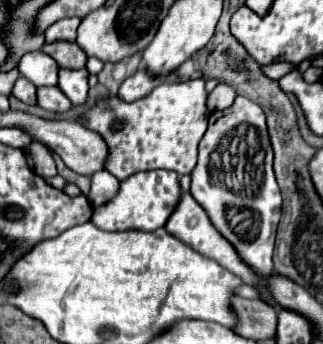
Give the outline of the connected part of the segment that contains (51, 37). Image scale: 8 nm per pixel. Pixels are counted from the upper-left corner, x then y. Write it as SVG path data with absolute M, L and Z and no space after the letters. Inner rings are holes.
M67 17L63 21L57 21L55 25L51 25L45 31L45 41L75 41L77 37L77 27L79 27L81 19L79 17Z

